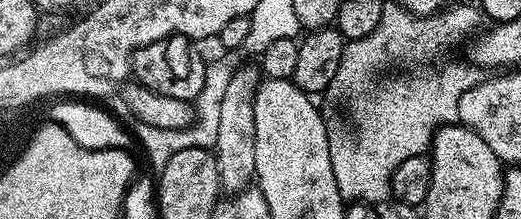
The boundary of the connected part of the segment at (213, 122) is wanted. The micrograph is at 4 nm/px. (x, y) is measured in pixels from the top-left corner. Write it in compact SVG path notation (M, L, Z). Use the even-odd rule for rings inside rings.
M226 48L215 59L209 59L205 64L204 87L194 100L195 120L191 127L183 130L161 129L159 126L151 126L145 123L143 133L135 133L138 144L141 144L150 163L150 168L155 171L161 170L161 163L167 163L170 159L163 153L169 153L173 157L180 149L202 147L205 150L214 148L219 133L220 106L223 105L224 92L230 85L231 77L242 64L241 57L245 55L242 48Z

